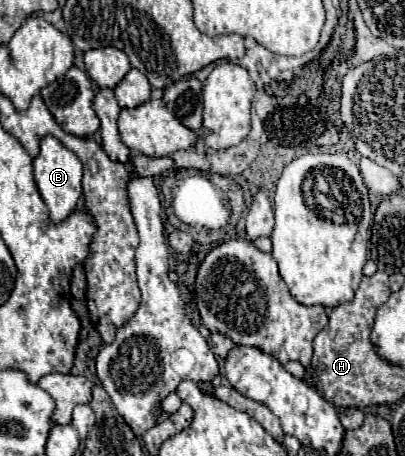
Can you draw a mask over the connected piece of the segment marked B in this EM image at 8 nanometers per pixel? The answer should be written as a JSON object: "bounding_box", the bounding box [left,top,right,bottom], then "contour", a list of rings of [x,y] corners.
{"bounding_box":[34,135,82,223],"contour":[[[46,135],[40,143],[40,153],[34,159],[34,179],[40,195],[50,211],[50,223],[62,223],[78,205],[82,195],[82,163],[76,153],[68,151],[56,137]]]}

